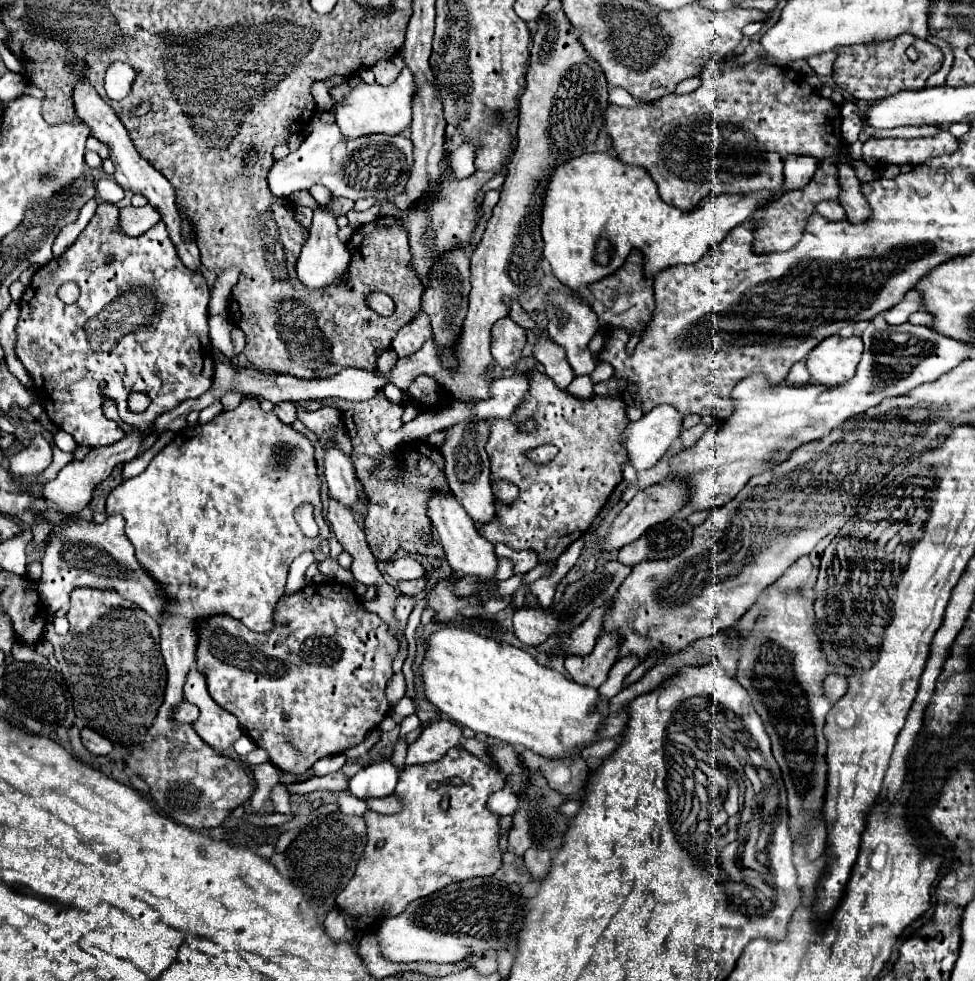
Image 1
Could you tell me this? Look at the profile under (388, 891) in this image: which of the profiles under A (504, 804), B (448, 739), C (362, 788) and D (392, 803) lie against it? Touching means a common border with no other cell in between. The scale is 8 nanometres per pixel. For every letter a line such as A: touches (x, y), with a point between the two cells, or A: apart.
A: touches (488, 798)
B: touches (433, 761)
C: touches (396, 782)
D: touches (389, 813)

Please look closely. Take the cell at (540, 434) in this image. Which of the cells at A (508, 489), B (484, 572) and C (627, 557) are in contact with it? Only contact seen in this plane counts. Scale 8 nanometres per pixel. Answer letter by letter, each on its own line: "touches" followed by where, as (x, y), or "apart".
A: touches (512, 483)
B: touches (483, 535)
C: apart

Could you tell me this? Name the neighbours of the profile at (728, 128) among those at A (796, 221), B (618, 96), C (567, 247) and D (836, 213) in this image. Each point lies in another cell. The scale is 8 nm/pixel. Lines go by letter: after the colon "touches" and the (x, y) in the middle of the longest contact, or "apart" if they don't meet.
A: touches (837, 174)
B: touches (628, 107)
C: touches (701, 201)
D: touches (843, 208)

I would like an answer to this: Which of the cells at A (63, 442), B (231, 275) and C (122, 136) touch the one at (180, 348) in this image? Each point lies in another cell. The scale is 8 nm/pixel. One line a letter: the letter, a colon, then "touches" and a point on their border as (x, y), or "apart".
A: touches (70, 435)
B: touches (208, 302)
C: touches (176, 250)

